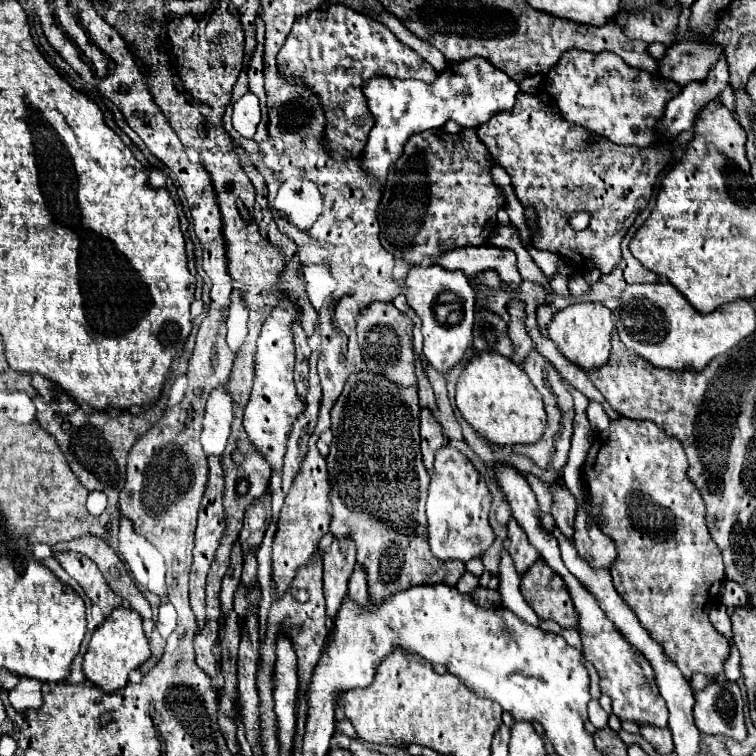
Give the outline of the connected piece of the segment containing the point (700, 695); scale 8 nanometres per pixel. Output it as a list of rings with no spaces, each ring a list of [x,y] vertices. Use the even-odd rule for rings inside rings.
[[[712,684],[694,694],[694,720],[702,734],[724,736],[736,742],[748,738],[744,724],[744,700],[740,696],[738,684]]]

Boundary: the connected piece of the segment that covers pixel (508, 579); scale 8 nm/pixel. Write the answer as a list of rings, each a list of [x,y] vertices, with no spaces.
[[[504,550],[502,552],[502,564],[500,564],[500,584],[498,584],[498,590],[502,594],[502,602],[506,608],[510,608],[516,616],[520,616],[522,620],[530,622],[530,624],[536,624],[539,626],[540,618],[536,616],[536,612],[524,602],[522,594],[520,594],[520,576],[516,574],[516,568],[512,564],[512,558],[510,554]]]

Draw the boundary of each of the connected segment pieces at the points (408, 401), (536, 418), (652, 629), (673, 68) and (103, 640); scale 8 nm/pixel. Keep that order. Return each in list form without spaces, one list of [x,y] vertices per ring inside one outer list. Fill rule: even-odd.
[[[370,372],[352,374],[332,408],[334,440],[326,460],[336,502],[330,532],[336,540],[350,538],[356,544],[374,604],[412,586],[456,586],[466,572],[464,562],[440,562],[428,548],[424,504],[430,476],[420,454],[418,414],[416,388],[398,388]]]
[[[480,352],[476,354],[460,374],[460,380],[456,384],[456,406],[462,414],[462,418],[488,442],[492,444],[534,444],[542,438],[546,428],[546,412],[542,406],[542,396],[536,388],[532,388],[532,382],[528,380],[522,366],[514,364],[506,356],[500,356],[496,352]]]
[[[618,418],[610,420],[610,428],[598,436],[596,444],[590,448],[582,466],[582,476],[590,494],[588,514],[618,548],[618,558],[610,568],[616,592],[632,608],[644,630],[648,630],[664,648],[668,660],[672,660],[690,682],[696,672],[702,672],[708,678],[724,672],[724,662],[730,656],[730,640],[718,634],[708,620],[712,606],[720,604],[720,584],[726,576],[720,550],[706,528],[702,496],[688,480],[686,470],[688,462],[680,440],[664,434],[650,420]]]
[[[672,44],[666,56],[660,60],[660,76],[674,80],[680,86],[700,82],[708,76],[710,68],[714,68],[720,56],[724,56],[724,48],[718,44]]]
[[[116,608],[102,626],[98,626],[84,654],[84,674],[86,678],[104,692],[116,692],[126,686],[128,674],[140,668],[150,658],[148,638],[142,630],[142,618],[130,608]]]

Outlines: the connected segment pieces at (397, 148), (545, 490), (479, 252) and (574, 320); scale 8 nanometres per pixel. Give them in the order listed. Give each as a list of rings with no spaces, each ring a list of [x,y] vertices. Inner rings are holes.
[[[468,58],[456,64],[448,62],[430,86],[418,80],[388,80],[376,76],[364,86],[366,104],[374,116],[374,128],[370,130],[364,148],[364,168],[384,184],[390,164],[396,162],[404,142],[412,134],[442,128],[448,118],[456,120],[462,128],[478,128],[496,112],[510,112],[516,104],[518,92],[520,84],[484,58]]]
[[[528,474],[528,476],[526,476],[526,480],[528,480],[528,484],[532,486],[534,494],[538,496],[540,508],[542,508],[546,514],[550,514],[552,500],[554,500],[554,496],[552,496],[552,490],[550,490],[550,484],[544,484],[544,482],[540,482],[540,480],[538,480],[538,478],[534,478],[532,474]]]
[[[490,244],[480,246],[480,248],[464,246],[464,248],[456,248],[452,252],[442,252],[438,258],[438,264],[448,270],[460,270],[468,278],[476,276],[478,272],[482,272],[486,268],[494,268],[506,284],[514,286],[514,284],[520,284],[520,280],[522,280],[518,274],[518,268],[516,268],[514,252],[494,248]]]
[[[572,304],[560,312],[554,314],[552,322],[548,324],[548,336],[556,342],[558,350],[572,360],[576,366],[584,368],[584,370],[592,370],[592,368],[600,368],[608,362],[610,356],[610,338],[612,338],[612,330],[614,330],[614,320],[612,320],[612,312],[604,306],[604,304]]]

